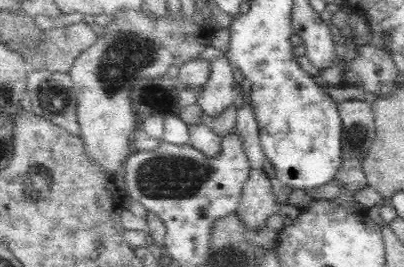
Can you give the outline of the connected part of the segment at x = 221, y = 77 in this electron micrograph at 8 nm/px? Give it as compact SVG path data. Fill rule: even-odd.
M226 58L213 59L214 70L208 84L197 89L197 104L208 120L219 119L222 111L233 102L237 86L230 64Z

